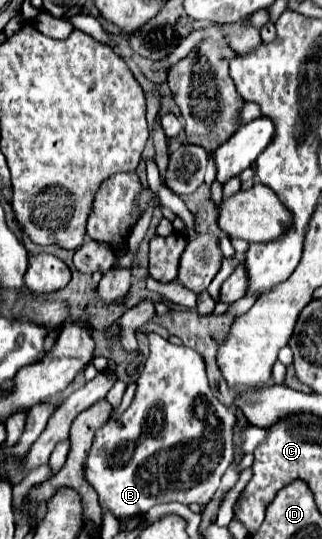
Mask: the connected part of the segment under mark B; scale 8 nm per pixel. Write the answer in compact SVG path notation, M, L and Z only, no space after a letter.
M148 332L150 356L136 380L136 396L118 420L108 420L94 436L86 460L86 480L96 488L102 512L110 508L116 518L142 516L156 504L210 502L220 478L234 460L232 426L234 412L224 408L212 394L206 378L204 358L186 346L174 346L166 338Z

